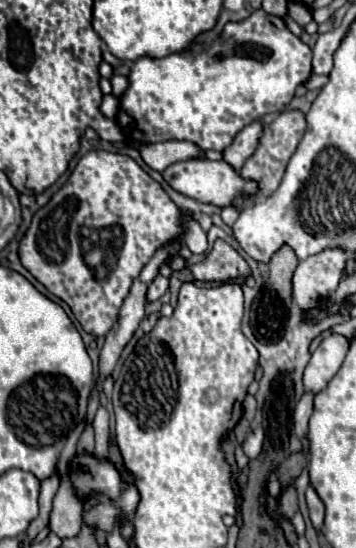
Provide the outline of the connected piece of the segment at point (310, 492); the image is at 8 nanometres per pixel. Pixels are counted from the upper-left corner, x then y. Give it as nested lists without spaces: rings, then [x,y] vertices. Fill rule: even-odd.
[[[309,486],[307,492],[305,492],[305,500],[307,500],[307,508],[309,508],[309,516],[311,516],[311,522],[315,528],[321,528],[323,526],[323,502],[321,498],[317,496],[317,492]]]

